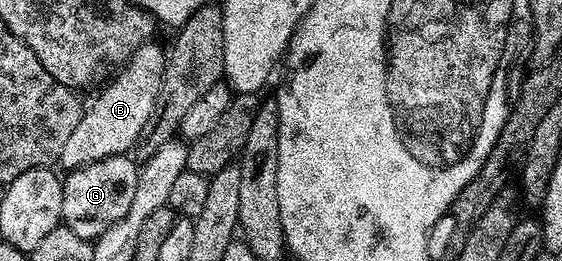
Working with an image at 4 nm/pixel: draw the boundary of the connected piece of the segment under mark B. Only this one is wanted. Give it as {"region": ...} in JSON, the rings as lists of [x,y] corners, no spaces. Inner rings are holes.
{"region":[[[144,43],[135,49],[131,58],[118,70],[119,75],[92,99],[91,105],[89,101],[84,108],[77,127],[69,135],[69,140],[65,142],[65,147],[61,150],[58,164],[64,165],[64,170],[70,171],[97,163],[101,159],[130,154],[138,146],[139,136],[141,131],[145,131],[145,122],[149,120],[149,115],[153,115],[153,107],[157,103],[157,95],[161,91],[161,79],[166,66],[167,55],[164,46]]]}

